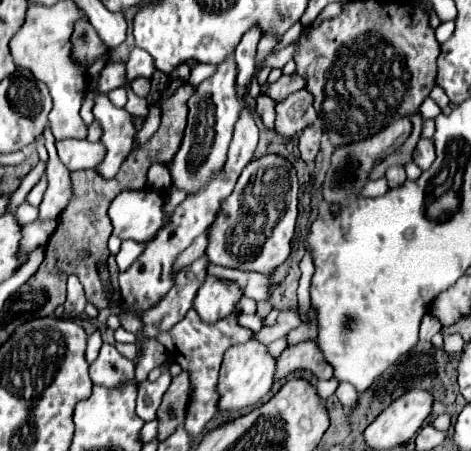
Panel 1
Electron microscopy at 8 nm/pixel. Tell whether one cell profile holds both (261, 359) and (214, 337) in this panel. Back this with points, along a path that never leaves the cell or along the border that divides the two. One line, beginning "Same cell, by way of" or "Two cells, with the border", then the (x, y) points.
Two cells, with the border (219, 411), (218, 403), (220, 402), (220, 394), (218, 391), (218, 381), (224, 353), (231, 347), (231, 344), (245, 343), (253, 337)

